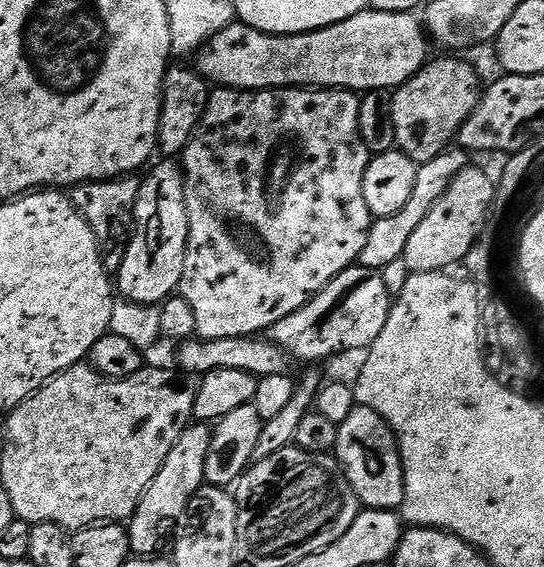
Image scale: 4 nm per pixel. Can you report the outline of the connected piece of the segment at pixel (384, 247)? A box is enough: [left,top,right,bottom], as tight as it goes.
[357,149,471,271]

